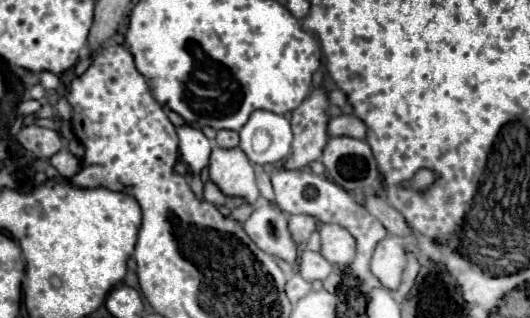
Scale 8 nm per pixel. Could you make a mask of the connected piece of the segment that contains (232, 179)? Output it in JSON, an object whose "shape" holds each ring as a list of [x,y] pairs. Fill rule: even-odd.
{"shape":[[[214,148],[208,164],[210,180],[222,190],[224,196],[242,198],[248,204],[256,204],[260,192],[256,188],[254,170],[240,148]]]}

